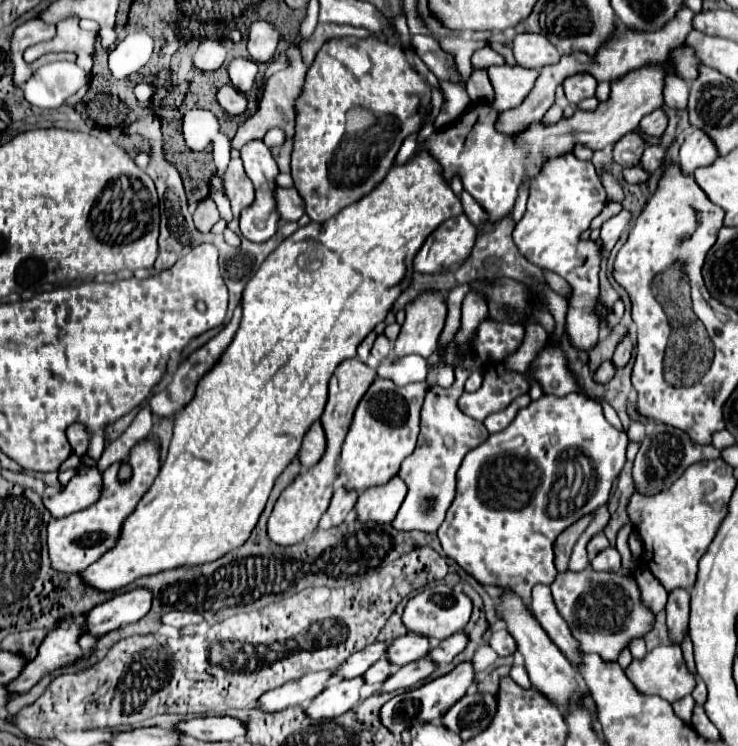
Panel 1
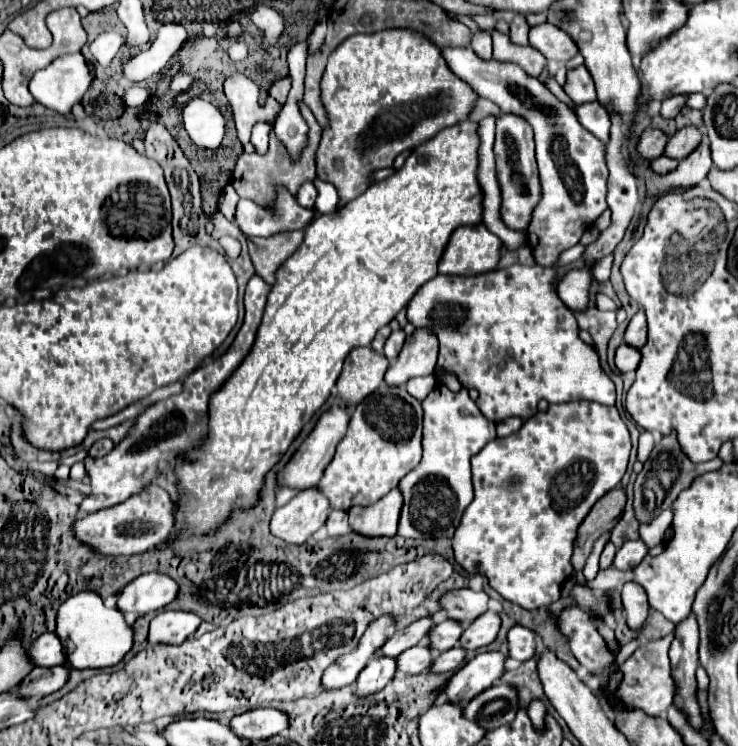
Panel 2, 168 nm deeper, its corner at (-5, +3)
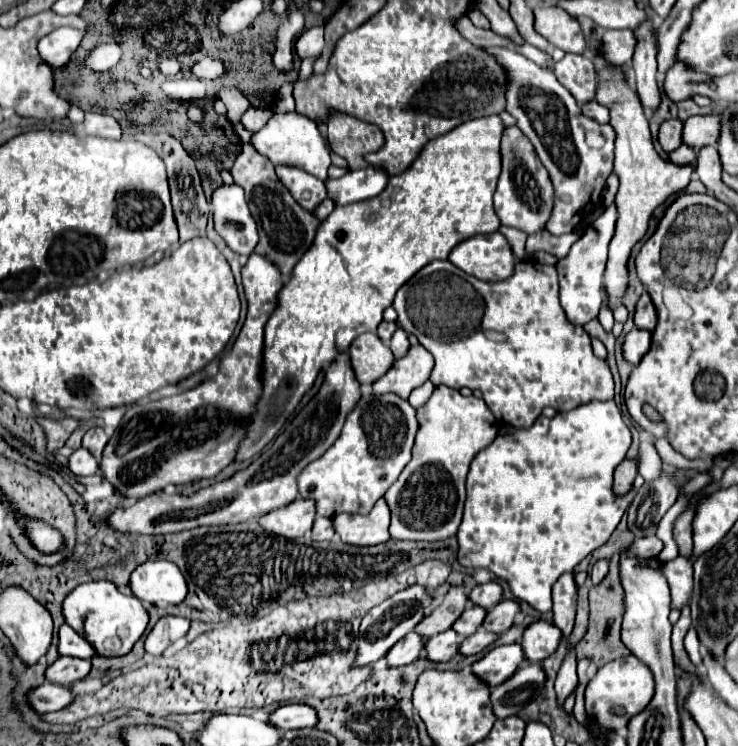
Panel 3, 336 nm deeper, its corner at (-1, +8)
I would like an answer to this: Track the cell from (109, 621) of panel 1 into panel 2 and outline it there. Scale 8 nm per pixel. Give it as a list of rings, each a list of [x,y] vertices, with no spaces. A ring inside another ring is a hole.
[[[156,572],[142,574],[118,594],[116,608],[124,614],[156,612],[174,600],[176,590],[178,590],[176,582],[164,574],[156,574]]]

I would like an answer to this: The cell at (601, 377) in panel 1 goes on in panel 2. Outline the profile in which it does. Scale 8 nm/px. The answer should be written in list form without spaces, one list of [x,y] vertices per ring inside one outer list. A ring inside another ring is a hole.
[[[620,344],[618,350],[616,350],[616,368],[620,372],[628,372],[628,370],[636,370],[638,368],[638,362],[640,362],[640,350],[636,348],[630,348],[626,344]]]

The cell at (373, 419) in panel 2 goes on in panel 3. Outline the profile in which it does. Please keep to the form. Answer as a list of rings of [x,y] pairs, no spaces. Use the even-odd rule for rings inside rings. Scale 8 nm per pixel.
[[[362,387],[362,399],[348,415],[342,435],[332,449],[312,461],[312,465],[306,465],[298,475],[298,495],[314,499],[316,515],[322,517],[338,513],[368,515],[408,465],[416,431],[416,409],[408,401],[400,401],[400,397],[388,393],[376,397],[370,387]]]

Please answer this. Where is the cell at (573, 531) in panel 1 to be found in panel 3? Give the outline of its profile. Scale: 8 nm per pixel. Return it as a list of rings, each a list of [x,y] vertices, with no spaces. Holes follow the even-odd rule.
[[[624,459],[614,471],[614,489],[616,493],[628,493],[638,473],[638,459]]]

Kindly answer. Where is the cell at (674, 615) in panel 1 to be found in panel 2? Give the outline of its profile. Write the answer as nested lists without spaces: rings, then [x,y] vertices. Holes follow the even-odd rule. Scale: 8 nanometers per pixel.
[[[690,612],[674,628],[674,640],[670,646],[672,672],[680,694],[676,694],[674,706],[688,712],[690,722],[696,730],[702,730],[700,708],[696,702],[696,668],[698,668],[698,622],[694,612]]]

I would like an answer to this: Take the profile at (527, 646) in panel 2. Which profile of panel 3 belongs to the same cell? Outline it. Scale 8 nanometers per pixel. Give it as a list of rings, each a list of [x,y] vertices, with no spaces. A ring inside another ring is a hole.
[[[534,621],[532,625],[526,627],[524,637],[522,637],[522,647],[526,653],[526,659],[530,661],[542,661],[546,657],[550,657],[560,641],[562,641],[562,631],[550,623],[550,621]]]

